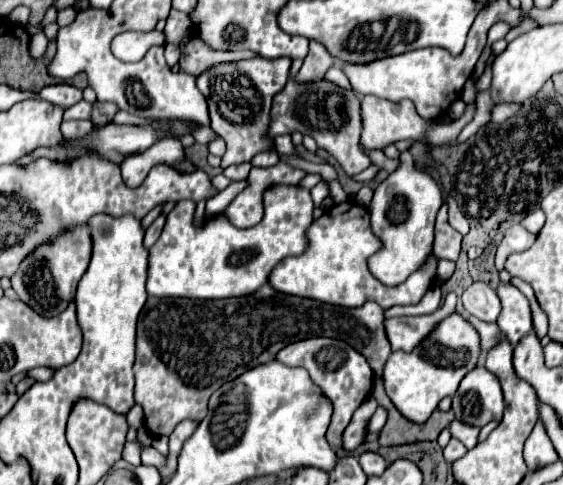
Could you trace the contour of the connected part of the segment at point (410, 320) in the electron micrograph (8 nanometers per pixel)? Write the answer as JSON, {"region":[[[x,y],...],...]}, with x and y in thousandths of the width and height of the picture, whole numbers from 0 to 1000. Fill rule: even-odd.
{"region":[[[796,606],[789,627],[760,652],[714,652],[714,656],[689,656],[682,660],[682,676],[686,676],[686,693],[689,705],[696,713],[696,722],[718,722],[728,726],[739,709],[746,709],[767,676],[774,676],[774,668],[792,656],[796,647],[803,647],[810,639],[810,623],[813,610],[810,606]]]}

